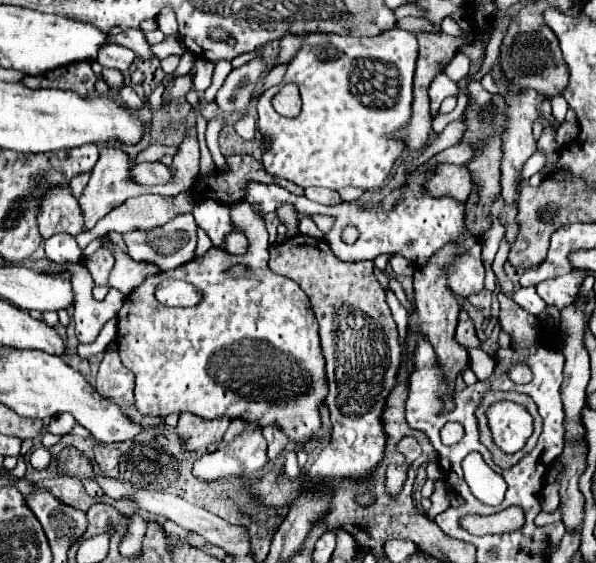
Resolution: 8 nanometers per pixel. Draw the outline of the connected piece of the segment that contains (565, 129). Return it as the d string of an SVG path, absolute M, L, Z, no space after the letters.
M562 122L556 130L556 142L560 146L572 142L576 136L578 136L578 124L576 122Z

